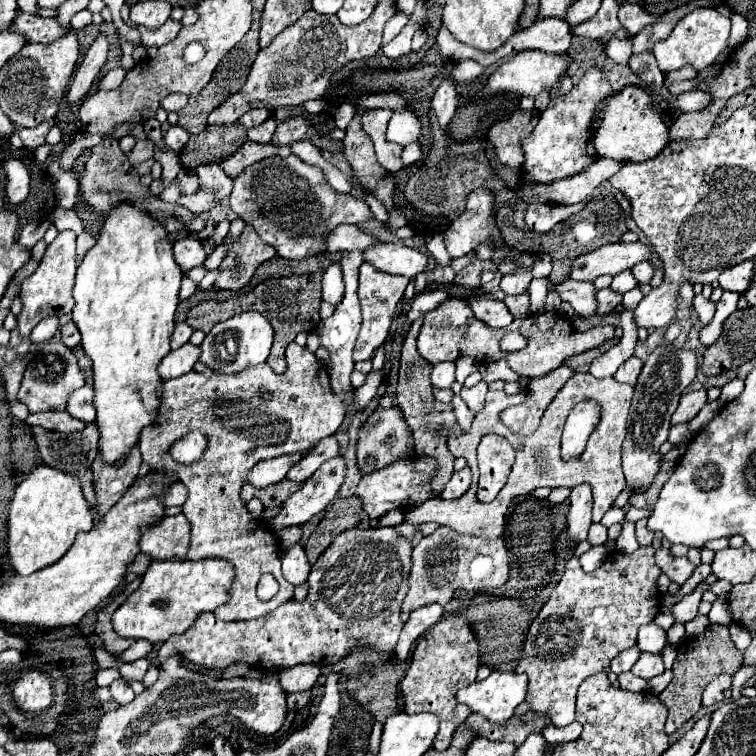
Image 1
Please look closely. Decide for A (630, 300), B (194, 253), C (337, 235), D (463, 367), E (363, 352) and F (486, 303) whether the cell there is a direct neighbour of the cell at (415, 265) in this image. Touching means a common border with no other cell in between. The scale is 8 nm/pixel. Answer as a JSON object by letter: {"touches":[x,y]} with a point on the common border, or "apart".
{"A":"apart","B":"apart","C":{"touches":[372,244]},"D":"apart","E":{"touches":[386,272]},"F":"apart"}

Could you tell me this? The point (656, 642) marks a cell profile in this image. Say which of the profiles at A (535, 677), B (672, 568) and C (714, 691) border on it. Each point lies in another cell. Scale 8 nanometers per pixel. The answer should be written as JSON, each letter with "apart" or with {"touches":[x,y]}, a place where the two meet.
{"A":{"touches":[639,629]},"B":"apart","C":"apart"}

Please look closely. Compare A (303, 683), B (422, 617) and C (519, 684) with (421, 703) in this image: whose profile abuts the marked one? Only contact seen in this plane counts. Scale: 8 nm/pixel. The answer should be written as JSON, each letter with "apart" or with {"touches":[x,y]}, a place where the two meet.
{"A":"apart","B":{"touches":[421,635]},"C":{"touches":[462,702]}}

